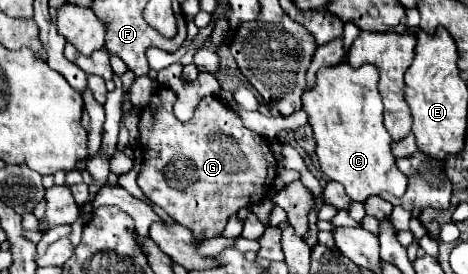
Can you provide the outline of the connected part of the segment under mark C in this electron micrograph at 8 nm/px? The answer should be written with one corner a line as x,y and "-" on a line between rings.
339,63
333,67
319,69
315,75
315,85
311,89
305,89
301,97
303,109
309,115
309,125
317,141
315,153
317,153
321,171
331,181
341,183
347,195
359,203
363,203
369,195
379,195
381,191
389,191
401,197
407,189
407,177
397,169
395,157
391,153
393,139
383,125
383,101
377,91
377,81
379,81
379,69
375,65
361,65
355,69
349,63

